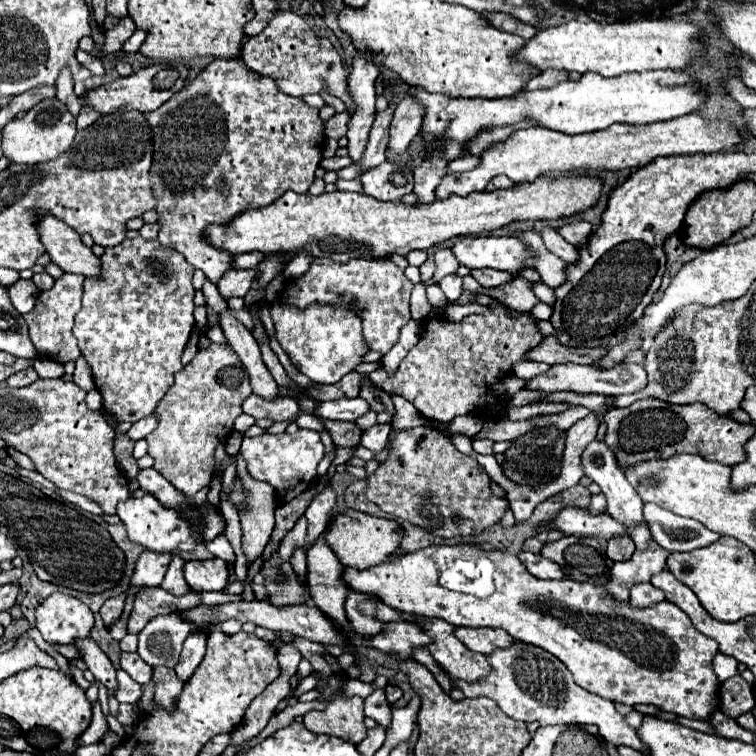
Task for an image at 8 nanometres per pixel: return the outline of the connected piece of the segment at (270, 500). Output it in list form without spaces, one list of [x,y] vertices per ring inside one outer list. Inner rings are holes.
[[[238,454],[236,461],[237,476],[240,476],[244,488],[246,488],[246,504],[248,510],[240,512],[242,522],[242,550],[252,562],[258,558],[264,550],[264,546],[270,540],[272,528],[274,528],[274,490],[266,482],[250,480],[247,472],[247,464],[244,458]]]

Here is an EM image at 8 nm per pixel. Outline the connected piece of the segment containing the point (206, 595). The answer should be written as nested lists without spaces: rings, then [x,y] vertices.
[[[202,592],[200,593],[202,602],[208,606],[236,602],[242,600],[241,595],[225,594],[223,592]]]

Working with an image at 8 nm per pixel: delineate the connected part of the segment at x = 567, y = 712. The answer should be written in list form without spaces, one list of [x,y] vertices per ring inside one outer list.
[[[516,642],[514,646],[506,648],[506,650],[496,650],[490,656],[486,656],[492,672],[488,678],[468,684],[468,682],[452,682],[456,688],[460,688],[468,698],[476,698],[476,696],[488,696],[494,702],[498,702],[498,706],[502,708],[504,714],[508,714],[514,720],[520,722],[540,722],[540,726],[550,726],[550,724],[558,724],[558,726],[576,726],[576,724],[584,724],[584,726],[598,726],[598,734],[614,744],[614,746],[630,746],[636,748],[638,752],[648,752],[648,746],[640,740],[640,736],[636,734],[636,730],[632,726],[626,724],[626,720],[616,712],[614,704],[610,700],[604,700],[596,694],[584,692],[582,688],[576,686],[576,682],[572,680],[572,674],[568,672],[568,668],[564,668],[564,664],[536,648],[524,642]]]

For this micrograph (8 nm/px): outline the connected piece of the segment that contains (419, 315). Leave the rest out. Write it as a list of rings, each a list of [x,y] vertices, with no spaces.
[[[418,282],[412,290],[412,298],[410,298],[410,310],[412,310],[412,318],[416,322],[424,320],[430,312],[432,312],[432,304],[426,298],[426,284]]]

